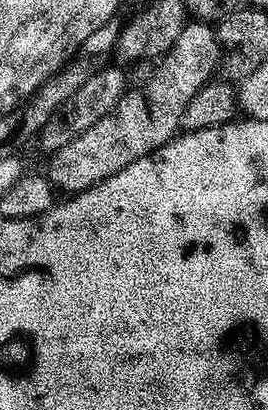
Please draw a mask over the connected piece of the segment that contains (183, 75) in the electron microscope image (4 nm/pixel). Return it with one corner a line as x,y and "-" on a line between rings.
192,19
184,26
181,37
174,43
173,47
166,56
157,64
156,74
149,79
145,85
140,85
137,89
129,88
121,98
118,99
117,105
108,114
102,116
98,122
84,133
77,135
72,141
62,146
56,153
51,154
52,173
50,180
57,190
65,189
65,194
75,195
88,189
92,185
98,184
102,179
122,171
134,159
142,159
147,153
152,153
158,147
162,147
173,137
181,132
180,120
182,111
186,111
186,103
198,95
198,91
203,85
207,85
213,80
215,71
221,64
222,54
220,43
216,39
216,30
211,24
205,23
199,19

